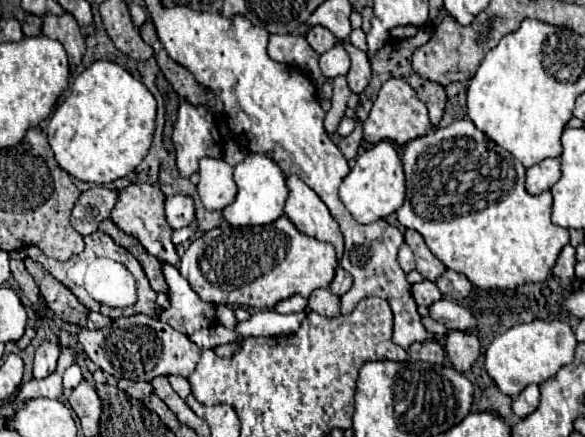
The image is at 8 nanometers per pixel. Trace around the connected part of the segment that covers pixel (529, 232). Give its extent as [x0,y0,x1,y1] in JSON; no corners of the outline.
[397,119,569,289]

